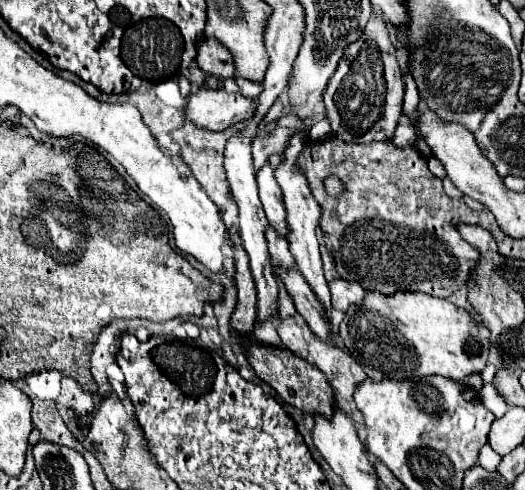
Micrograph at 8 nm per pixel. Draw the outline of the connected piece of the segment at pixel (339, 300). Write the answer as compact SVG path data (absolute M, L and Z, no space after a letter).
M334 279L330 281L330 291L332 291L332 307L338 311L346 311L352 303L362 303L364 289L358 283L348 283L344 279Z

